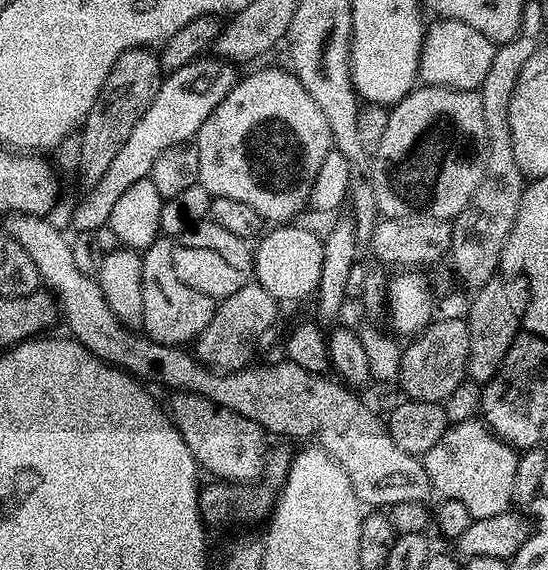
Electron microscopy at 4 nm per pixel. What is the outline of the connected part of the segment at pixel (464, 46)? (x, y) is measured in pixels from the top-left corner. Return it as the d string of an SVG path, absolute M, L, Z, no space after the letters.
M439 18L426 27L423 35L423 47L419 57L420 83L429 86L448 86L454 90L478 90L485 80L485 72L489 72L489 64L493 64L496 43L491 42L477 28L469 28L469 24L461 24L461 20Z

